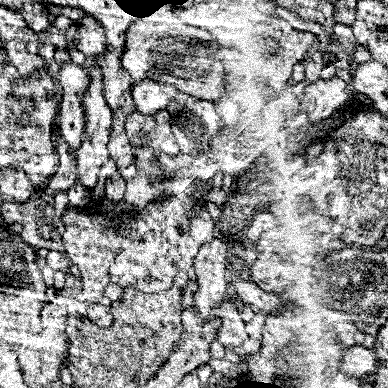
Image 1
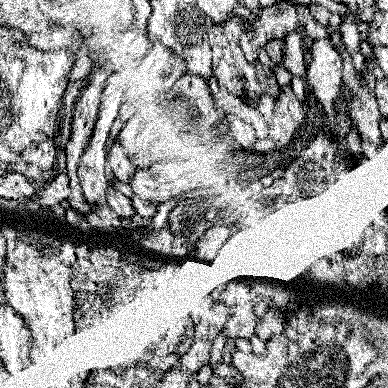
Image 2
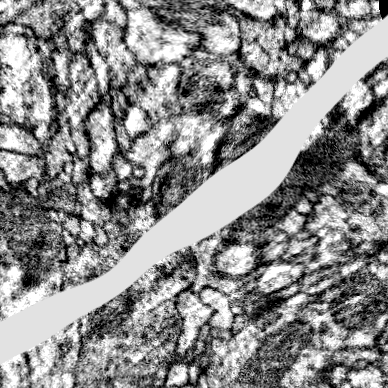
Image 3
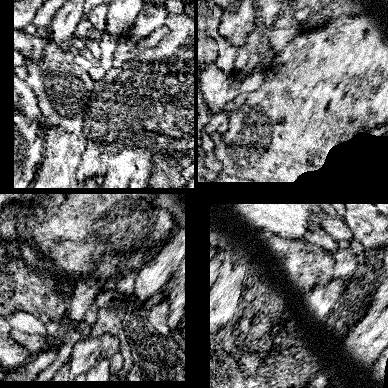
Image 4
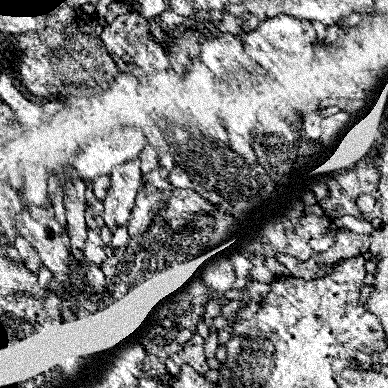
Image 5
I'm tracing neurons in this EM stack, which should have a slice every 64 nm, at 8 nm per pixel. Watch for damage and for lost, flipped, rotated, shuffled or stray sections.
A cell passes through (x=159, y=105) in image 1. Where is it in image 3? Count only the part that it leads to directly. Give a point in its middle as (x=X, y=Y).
(x=153, y=42)

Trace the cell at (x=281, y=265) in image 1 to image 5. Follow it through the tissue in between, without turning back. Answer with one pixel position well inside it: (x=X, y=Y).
(x=299, y=250)

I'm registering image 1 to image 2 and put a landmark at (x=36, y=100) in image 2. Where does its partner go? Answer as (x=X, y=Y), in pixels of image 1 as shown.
(x=27, y=112)

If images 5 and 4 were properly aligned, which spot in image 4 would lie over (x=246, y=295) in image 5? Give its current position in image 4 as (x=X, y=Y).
(x=252, y=66)

